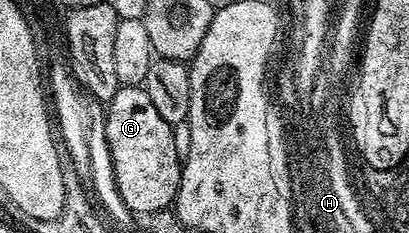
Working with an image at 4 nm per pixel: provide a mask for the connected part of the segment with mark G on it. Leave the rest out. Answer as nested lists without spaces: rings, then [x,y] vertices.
[[[119,86],[105,108],[108,148],[114,162],[115,181],[128,209],[139,216],[154,215],[173,204],[182,180],[182,164],[176,155],[174,128],[142,87]]]

